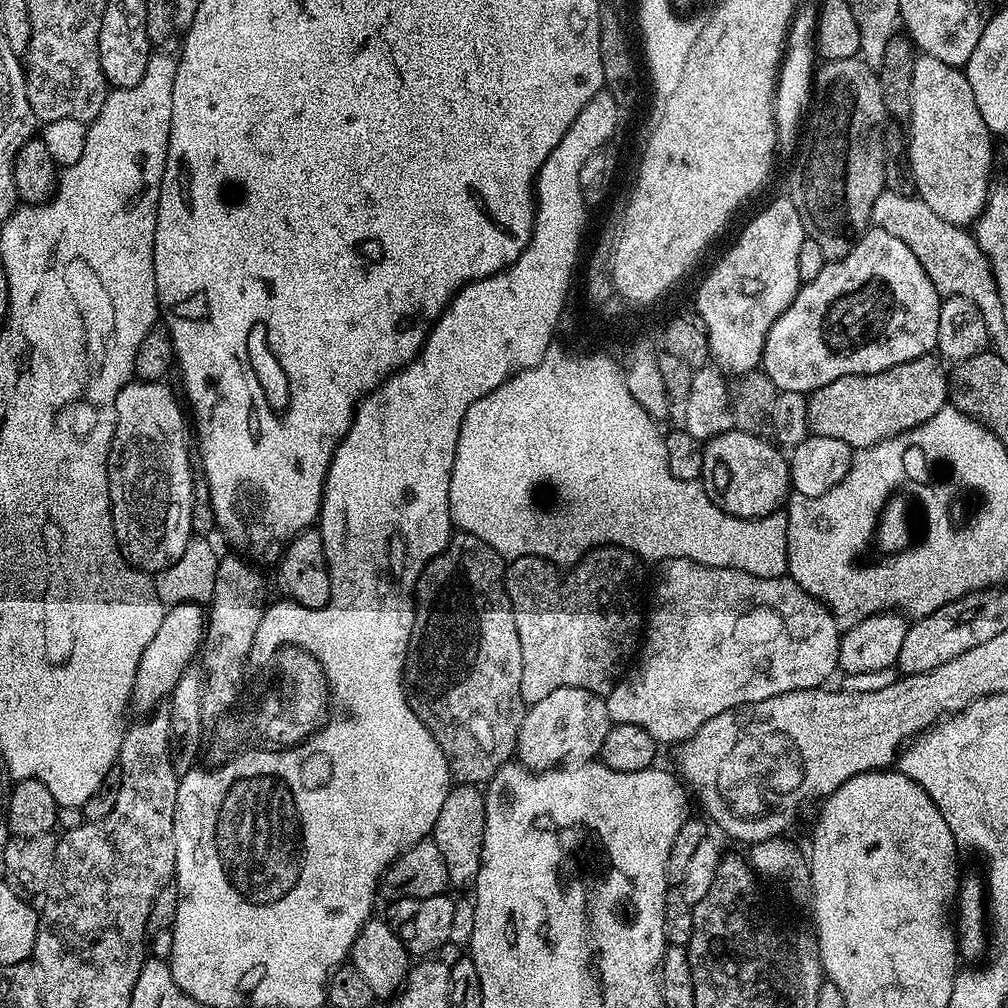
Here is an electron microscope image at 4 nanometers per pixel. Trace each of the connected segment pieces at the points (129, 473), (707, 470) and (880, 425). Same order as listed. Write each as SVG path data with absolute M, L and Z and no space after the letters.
M136 380L129 382L120 391L116 399L116 429L108 455L112 521L120 553L133 568L149 574L159 574L178 562L182 552L186 550L188 540L194 536L190 522L194 479L194 460L193 457L192 460L188 457L190 424L182 404L180 409L175 394L166 385L167 383L154 380Z
M733 426L712 437L703 449L699 479L704 493L726 514L743 520L767 518L777 511L780 503L781 507L789 499L788 460L771 439Z
M936 354L890 366L878 374L843 376L808 396L809 429L818 436L838 438L854 450L869 448L934 418L949 403L948 377Z

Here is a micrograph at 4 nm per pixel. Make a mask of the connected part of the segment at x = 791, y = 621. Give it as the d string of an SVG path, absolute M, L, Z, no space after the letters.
M672 559L663 561L659 567L660 577L656 580L652 596L652 610L647 611L646 623L642 628L642 643L638 648L640 661L632 673L617 680L616 685L606 694L608 713L613 724L633 724L642 726L646 734L650 734L661 745L668 744L671 740L683 742L689 740L700 727L710 718L722 714L731 708L740 708L743 704L762 702L766 698L774 698L778 694L786 694L790 690L806 690L827 685L832 671L837 671L838 646L842 635L841 625L837 617L833 616L831 608L826 607L821 600L814 599L802 586L798 586L791 578L762 578L754 574L739 572L733 568L711 568L705 564L696 564L693 560Z

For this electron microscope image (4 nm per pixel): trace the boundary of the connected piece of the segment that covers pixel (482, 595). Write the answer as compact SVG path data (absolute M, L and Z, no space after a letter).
M457 531L448 545L434 557L420 575L420 581L416 584L414 593L416 598L416 621L412 627L412 637L408 643L408 656L404 659L404 675L402 683L406 689L408 705L413 714L427 726L432 737L438 742L442 754L448 763L448 769L452 771L453 781L461 784L487 785L494 773L502 765L513 759L516 751L516 735L520 729L520 723L524 720L526 705L520 687L522 686L522 642L518 642L518 626L514 622L514 614L510 606L510 598L504 589L505 557L499 556L486 542L474 538L470 534Z

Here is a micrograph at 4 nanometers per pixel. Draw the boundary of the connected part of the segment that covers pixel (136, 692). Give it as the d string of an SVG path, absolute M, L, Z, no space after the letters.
M199 603L174 604L165 611L162 626L158 634L154 634L154 642L142 650L142 658L138 662L132 691L133 709L137 708L140 714L148 714L159 705L156 704L159 700L167 701L171 697L178 678L182 678L185 670L197 659L204 643L205 627L206 612Z

